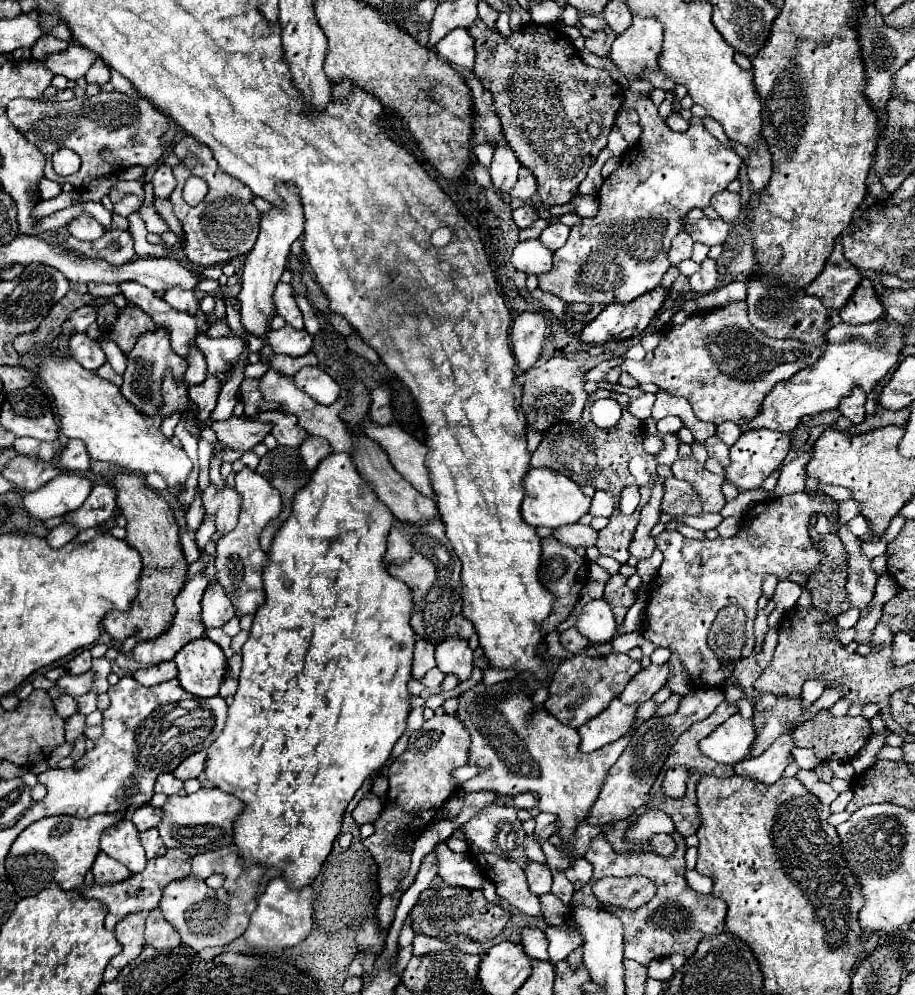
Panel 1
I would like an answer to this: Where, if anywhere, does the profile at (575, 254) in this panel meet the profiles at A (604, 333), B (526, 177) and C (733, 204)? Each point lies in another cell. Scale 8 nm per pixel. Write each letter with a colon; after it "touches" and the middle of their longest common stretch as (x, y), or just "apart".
A: touches (634, 299)
B: apart
C: touches (715, 194)

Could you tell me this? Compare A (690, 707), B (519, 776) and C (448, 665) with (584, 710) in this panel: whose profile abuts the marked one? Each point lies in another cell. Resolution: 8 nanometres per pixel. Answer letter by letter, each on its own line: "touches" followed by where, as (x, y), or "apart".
A: apart
B: touches (558, 719)
C: apart

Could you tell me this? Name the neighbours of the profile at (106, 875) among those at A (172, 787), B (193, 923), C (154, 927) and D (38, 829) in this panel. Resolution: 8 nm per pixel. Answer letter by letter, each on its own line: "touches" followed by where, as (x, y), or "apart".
A: apart
B: apart
C: apart
D: touches (94, 860)

